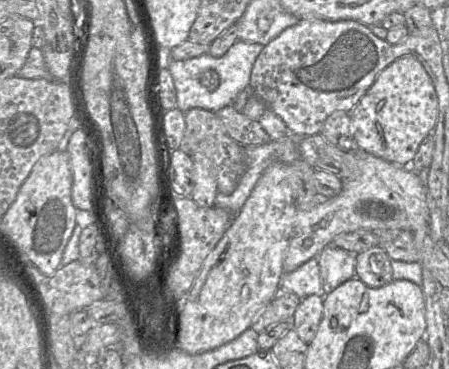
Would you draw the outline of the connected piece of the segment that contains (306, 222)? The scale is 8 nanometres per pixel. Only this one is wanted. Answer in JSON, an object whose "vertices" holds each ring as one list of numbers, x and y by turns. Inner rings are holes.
{"vertices":[[355,149,359,160,360,175,354,180,341,180,340,193,326,202,309,210,297,210,289,244,283,259,283,273,296,270,318,254,329,244,335,236,341,233,353,232,359,229,373,231,375,229,404,229,415,231,429,231,430,216,427,205,427,188,420,175,408,167,393,165,379,157,365,151]]}

